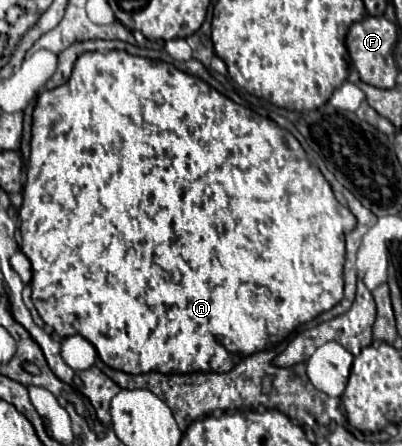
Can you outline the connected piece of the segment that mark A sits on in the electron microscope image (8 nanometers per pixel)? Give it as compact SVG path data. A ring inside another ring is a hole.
M111 50L107 54L101 52L85 52L77 58L71 78L53 88L53 90L45 90L39 94L35 108L33 108L33 128L31 128L31 156L29 156L29 166L27 166L27 182L23 188L23 206L19 210L19 218L21 218L21 252L29 258L31 262L31 300L33 306L37 308L39 316L43 318L43 322L47 326L53 328L53 332L59 338L67 338L73 334L83 336L85 340L89 340L97 354L101 356L101 360L121 372L127 374L141 374L141 372L163 372L163 374L185 374L185 372L229 372L233 366L237 366L241 360L245 360L247 356L267 350L269 342L279 342L285 336L289 336L295 328L299 328L301 324L313 320L315 316L319 316L321 312L331 310L335 304L341 302L343 298L343 264L345 264L345 234L351 232L357 224L357 218L349 212L349 208L345 208L343 204L337 202L329 182L323 178L323 174L313 168L307 162L305 150L301 148L299 140L287 132L285 128L277 126L273 120L255 114L253 110L235 104L233 100L225 98L223 94L219 94L215 88L211 88L207 82L203 82L197 76L185 74L181 70L177 70L173 64L161 62L161 60L149 60L149 58L139 58L139 56L131 56L127 52L119 52L119 50Z

